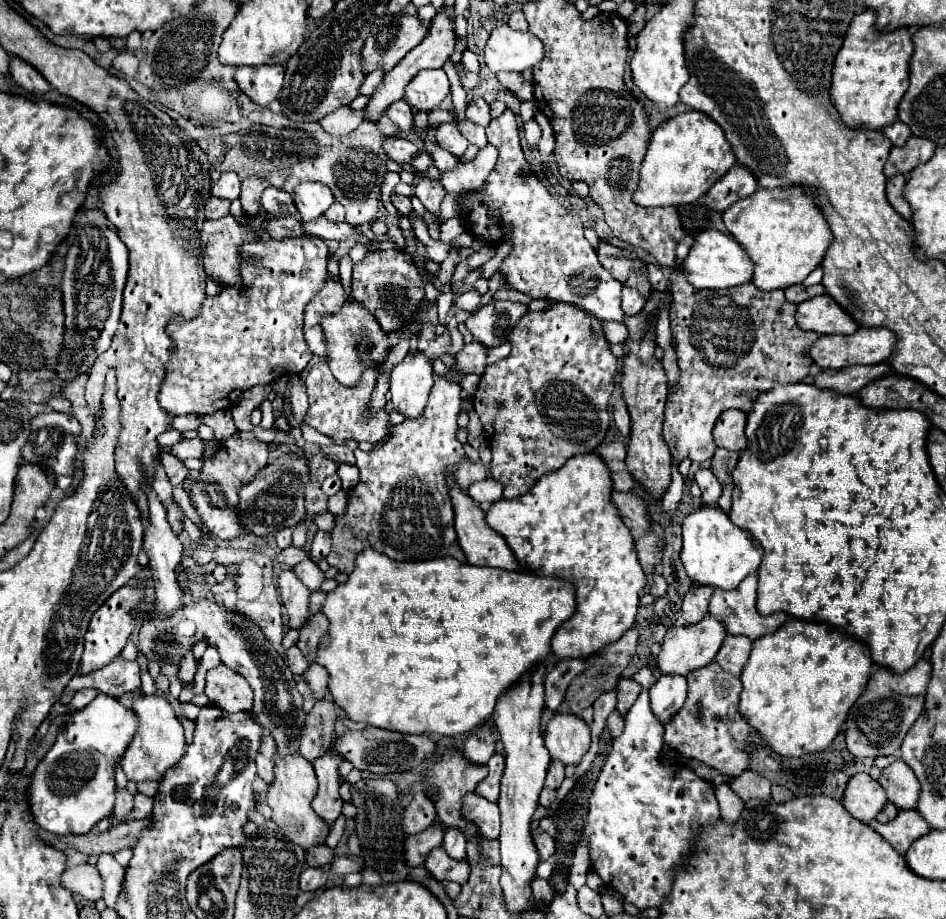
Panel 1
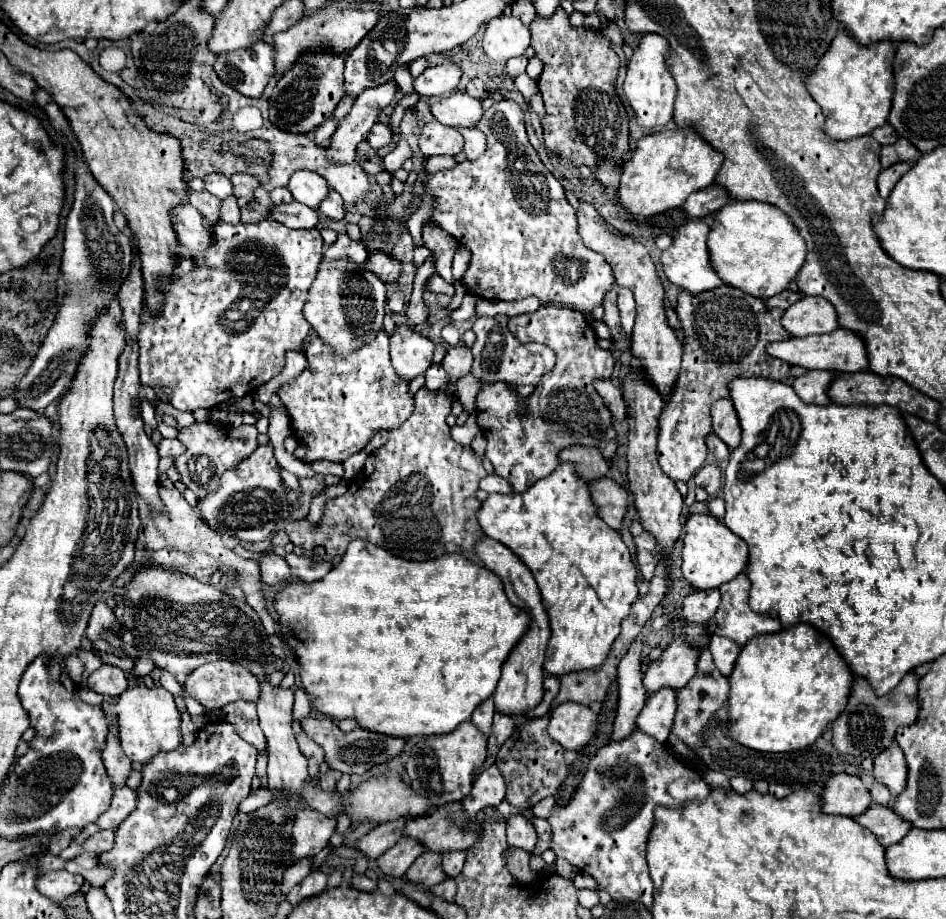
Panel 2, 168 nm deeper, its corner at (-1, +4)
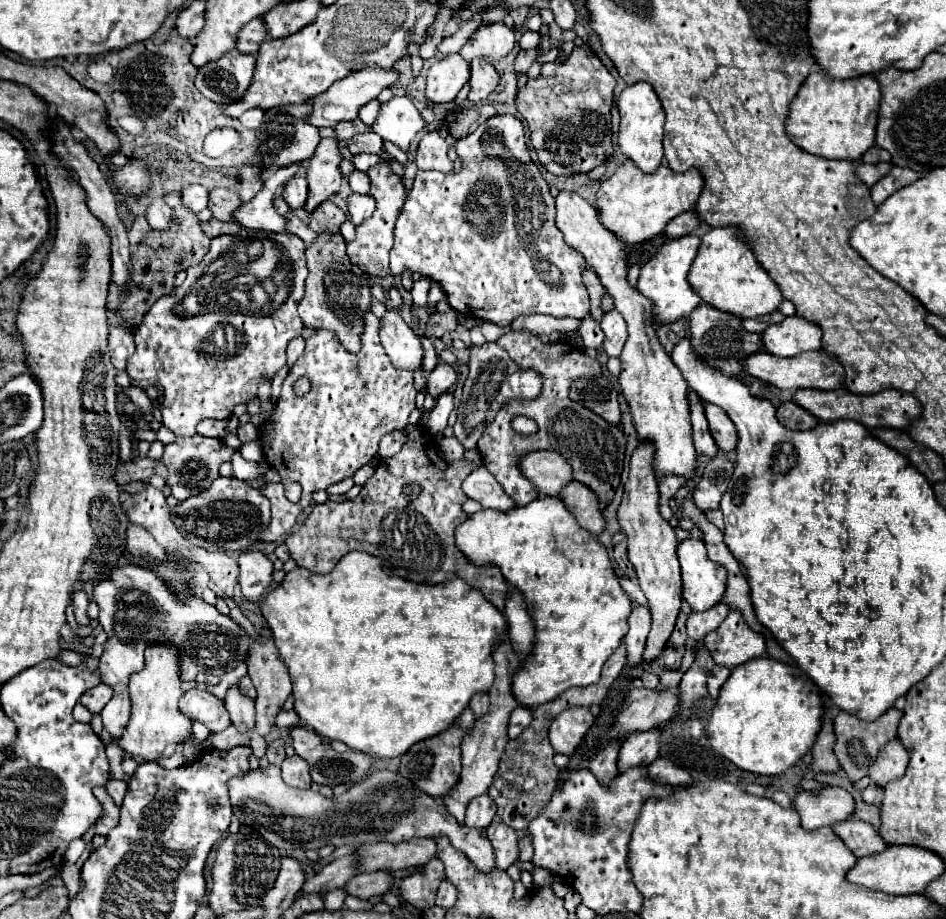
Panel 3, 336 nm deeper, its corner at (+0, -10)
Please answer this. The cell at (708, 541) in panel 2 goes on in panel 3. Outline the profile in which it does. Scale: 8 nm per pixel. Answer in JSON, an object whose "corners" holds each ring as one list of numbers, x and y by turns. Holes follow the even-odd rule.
{"corners":[[685,539,677,547,681,563,683,599,693,611,707,611,723,599,727,571,709,561,705,543,699,539]]}

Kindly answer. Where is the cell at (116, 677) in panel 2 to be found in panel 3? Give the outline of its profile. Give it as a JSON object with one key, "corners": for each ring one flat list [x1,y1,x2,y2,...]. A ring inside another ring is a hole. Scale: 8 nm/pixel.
{"corners":[[101,683,101,685,97,685,95,689,89,689,87,693,83,693,83,697,79,699,79,703,81,703,83,707,87,707,91,713,101,713,103,707,109,703,111,695,113,695,111,687,107,687,107,685]]}

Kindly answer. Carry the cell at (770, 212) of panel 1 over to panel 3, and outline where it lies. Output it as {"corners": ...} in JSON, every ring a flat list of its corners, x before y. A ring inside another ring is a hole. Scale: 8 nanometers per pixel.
{"corners":[[731,227,711,229,709,233,705,233,699,245,699,255,691,265,687,281,691,283,691,287,695,287,695,293,703,299,703,303,725,313,739,315,741,319,773,313,783,301,781,291,767,275,767,271,763,271,763,267,757,263,747,243,735,239,735,235,737,231,733,231]]}

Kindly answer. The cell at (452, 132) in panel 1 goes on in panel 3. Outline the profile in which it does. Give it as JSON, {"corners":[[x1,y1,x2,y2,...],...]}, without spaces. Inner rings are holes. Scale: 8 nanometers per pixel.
{"corners":[[437,131,423,135,423,139,419,141,419,147,417,147,417,159,415,159,417,167,451,173,453,163,447,157,447,149,449,149,447,141]]}

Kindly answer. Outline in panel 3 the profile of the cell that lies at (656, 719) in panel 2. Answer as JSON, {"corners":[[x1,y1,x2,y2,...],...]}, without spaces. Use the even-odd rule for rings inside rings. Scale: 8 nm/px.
{"corners":[[645,731,631,735,621,743,617,771,627,771,627,767,651,765,659,755,659,731]]}

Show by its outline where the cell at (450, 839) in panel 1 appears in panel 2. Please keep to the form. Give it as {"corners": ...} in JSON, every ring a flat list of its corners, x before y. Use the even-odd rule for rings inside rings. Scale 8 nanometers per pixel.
{"corners":[[448,851,448,853,444,853,444,861,442,861,444,873,454,879,462,871,464,857,466,857,466,851]]}

